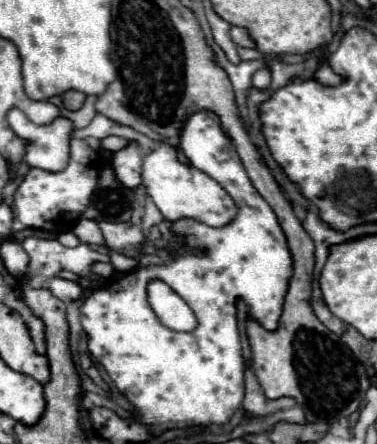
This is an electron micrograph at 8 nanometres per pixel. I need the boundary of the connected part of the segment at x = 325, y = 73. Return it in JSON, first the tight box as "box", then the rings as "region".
{"box":[314,63,342,85],"region":[[[324,63],[324,67],[320,67],[320,69],[314,73],[314,77],[316,77],[320,83],[324,83],[324,85],[340,85],[340,83],[342,83],[342,77],[340,77],[338,73],[334,73],[332,67],[328,67],[326,63]]]}

